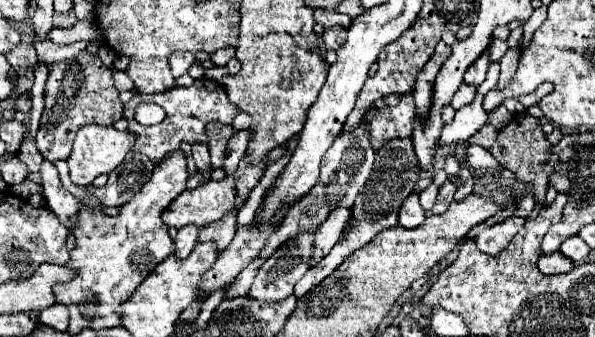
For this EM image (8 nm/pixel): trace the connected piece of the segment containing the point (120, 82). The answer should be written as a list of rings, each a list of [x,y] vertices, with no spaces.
[[[117,71],[115,77],[113,77],[113,81],[115,81],[115,89],[117,89],[119,93],[121,93],[121,91],[129,91],[129,93],[133,93],[133,95],[139,93],[139,89],[133,87],[133,83],[129,81],[129,77],[127,77],[123,71]]]

